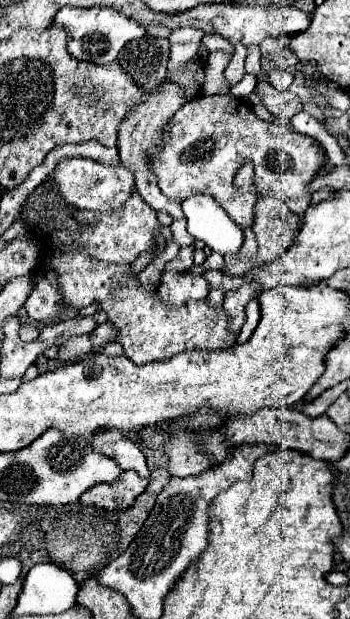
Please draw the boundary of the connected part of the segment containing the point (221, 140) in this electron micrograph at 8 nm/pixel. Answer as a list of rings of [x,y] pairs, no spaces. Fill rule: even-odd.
[[[201,94],[195,100],[185,102],[171,118],[169,126],[171,134],[153,152],[151,164],[157,174],[159,188],[171,200],[183,202],[191,194],[213,196],[225,208],[229,218],[243,230],[253,226],[253,208],[259,196],[279,198],[297,216],[311,204],[311,192],[305,188],[325,164],[315,138],[293,132],[287,124],[259,120],[249,104],[243,104],[231,94]],[[247,160],[255,164],[255,194],[241,194],[233,184],[235,172]]]

